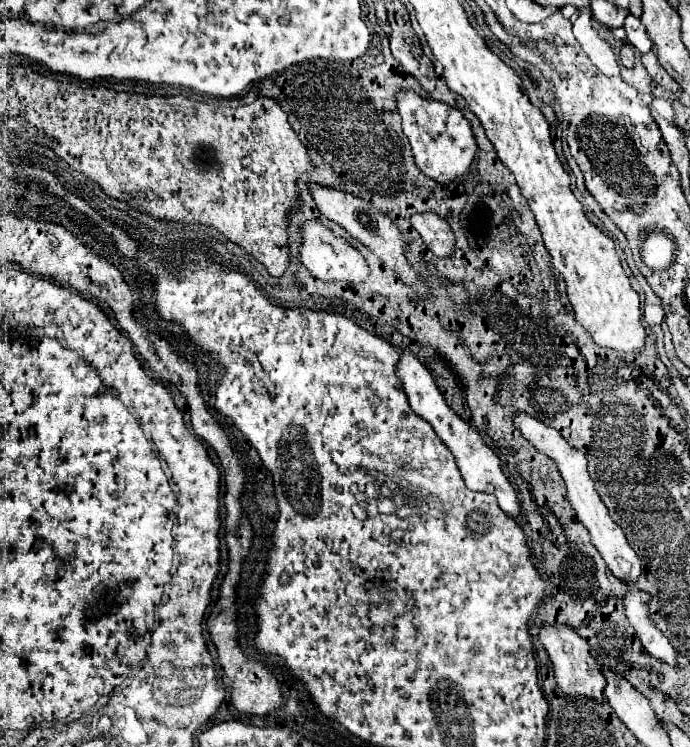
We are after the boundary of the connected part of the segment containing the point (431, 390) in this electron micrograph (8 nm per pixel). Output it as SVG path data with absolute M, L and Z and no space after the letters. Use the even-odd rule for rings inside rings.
M401 352L401 362L399 362L399 380L403 382L405 394L409 398L409 404L413 408L413 412L421 418L425 418L435 432L439 434L439 438L445 442L445 446L455 454L457 458L457 466L459 472L467 484L467 488L477 490L477 492L487 492L493 494L497 498L497 502L501 504L501 510L507 512L507 516L511 516L517 524L521 524L521 502L517 498L517 492L513 490L511 482L507 480L507 476L501 470L501 460L495 454L495 450L481 438L481 434L471 428L461 416L457 416L445 402L443 394L439 392L431 372L411 354L411 352Z

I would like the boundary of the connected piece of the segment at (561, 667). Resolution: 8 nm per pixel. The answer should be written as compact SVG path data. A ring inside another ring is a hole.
M543 626L539 632L539 640L541 644L547 648L547 654L553 662L553 672L555 672L555 682L559 686L559 690L567 696L585 696L591 698L597 704L603 704L605 696L605 676L603 672L599 672L599 664L591 658L589 654L589 646L587 642L583 642L583 638L579 638L575 632L571 632L571 628L563 626L563 628L553 628L553 626Z

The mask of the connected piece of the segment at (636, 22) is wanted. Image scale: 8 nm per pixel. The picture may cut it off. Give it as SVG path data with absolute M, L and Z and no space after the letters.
M629 14L629 16L625 18L623 28L625 28L625 32L627 32L627 42L629 42L637 52L645 54L645 52L651 50L651 40L647 38L645 28L643 28L643 24L641 24L639 18L635 18L635 16Z

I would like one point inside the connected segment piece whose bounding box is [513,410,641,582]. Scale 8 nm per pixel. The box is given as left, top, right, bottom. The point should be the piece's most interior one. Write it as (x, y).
(606, 536)

